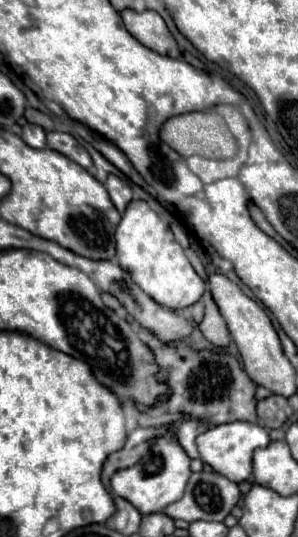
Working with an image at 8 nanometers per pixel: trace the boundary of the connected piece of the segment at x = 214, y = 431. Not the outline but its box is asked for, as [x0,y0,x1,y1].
[196,422,270,482]

